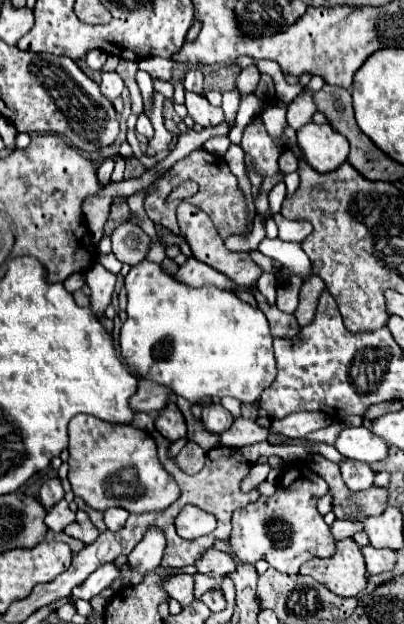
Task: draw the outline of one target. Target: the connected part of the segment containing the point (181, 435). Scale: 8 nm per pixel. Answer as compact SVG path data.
M172 399L170 405L166 409L162 409L162 413L156 417L156 429L168 439L168 441L178 441L178 439L186 439L186 423L184 417L180 413L180 409L176 407L176 401Z

